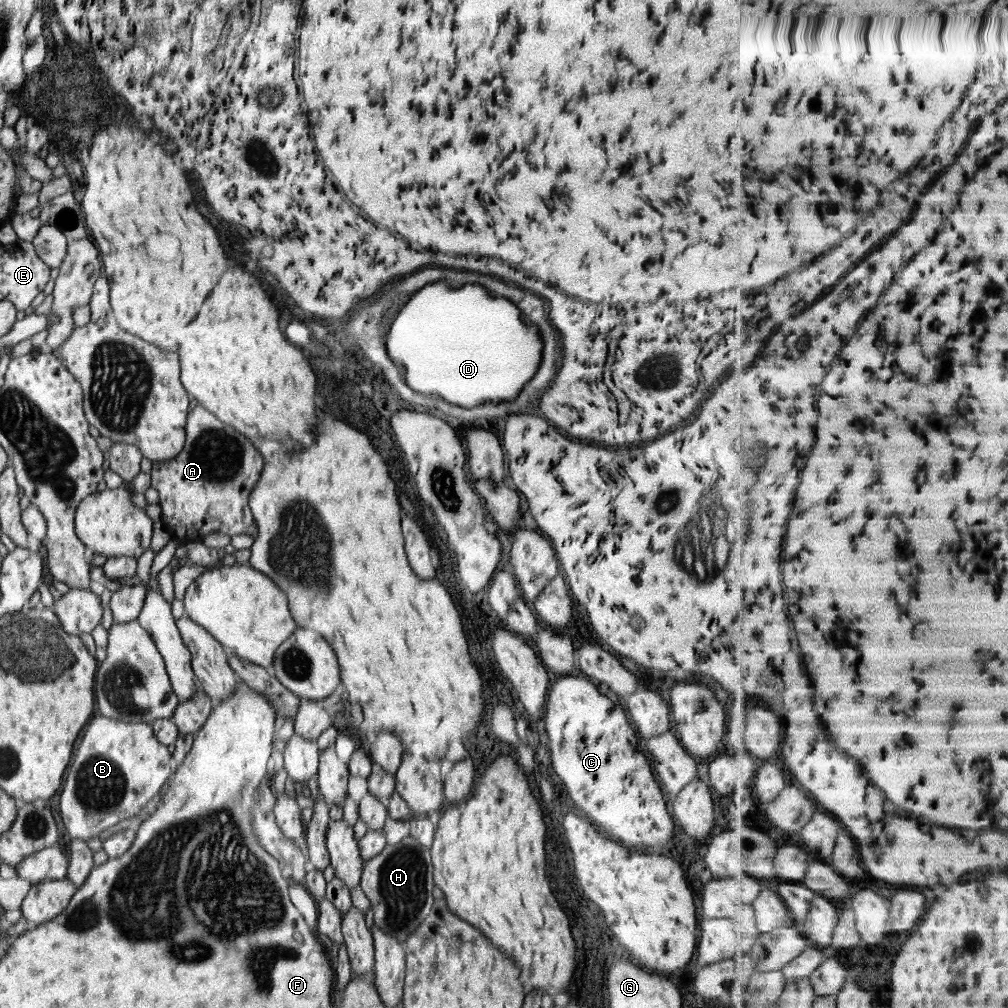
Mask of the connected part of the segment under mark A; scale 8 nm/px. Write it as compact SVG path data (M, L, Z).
M202 405L189 409L185 445L173 459L153 462L151 486L158 490L161 516L170 536L200 542L210 532L228 536L257 535L249 494L263 471L260 451L233 426L222 422Z

